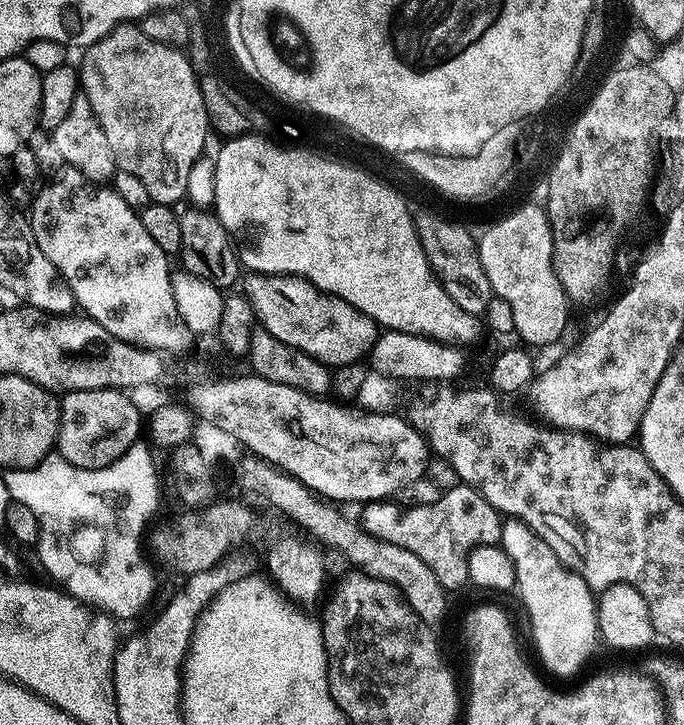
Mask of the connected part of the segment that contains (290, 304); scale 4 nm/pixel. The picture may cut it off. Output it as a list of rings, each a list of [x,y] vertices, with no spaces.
[[[261,272],[245,275],[244,292],[252,303],[259,327],[264,328],[278,342],[310,354],[318,362],[341,368],[343,364],[363,361],[376,345],[378,325],[362,310],[350,306],[342,298],[332,296],[314,287],[300,276],[263,276]]]

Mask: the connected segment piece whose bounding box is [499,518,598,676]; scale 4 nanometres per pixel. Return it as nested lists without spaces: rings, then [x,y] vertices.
[[[504,520],[499,545],[516,571],[515,595],[520,595],[524,612],[528,615],[528,628],[532,631],[532,644],[540,660],[556,676],[572,676],[592,656],[598,645],[596,627],[596,601],[588,583],[568,568],[521,520]]]

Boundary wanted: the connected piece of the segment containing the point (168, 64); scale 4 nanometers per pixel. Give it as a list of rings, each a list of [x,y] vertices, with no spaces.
[[[131,23],[118,24],[110,34],[106,34],[98,42],[94,42],[90,47],[83,49],[84,61],[78,64],[79,87],[82,89],[83,96],[90,98],[90,106],[94,106],[94,114],[98,118],[98,122],[102,122],[102,130],[106,130],[106,142],[110,142],[110,150],[116,159],[117,169],[121,173],[125,172],[126,175],[133,176],[144,187],[144,192],[148,195],[147,199],[153,204],[175,205],[176,200],[183,201],[187,197],[186,182],[190,178],[190,166],[194,166],[198,157],[205,155],[204,143],[208,140],[208,134],[210,135],[207,118],[209,105],[204,104],[204,96],[200,93],[201,81],[196,81],[196,72],[192,69],[191,62],[180,51],[179,47],[163,44],[162,41],[154,38],[146,38],[146,34],[142,34],[139,26],[133,26]]]

